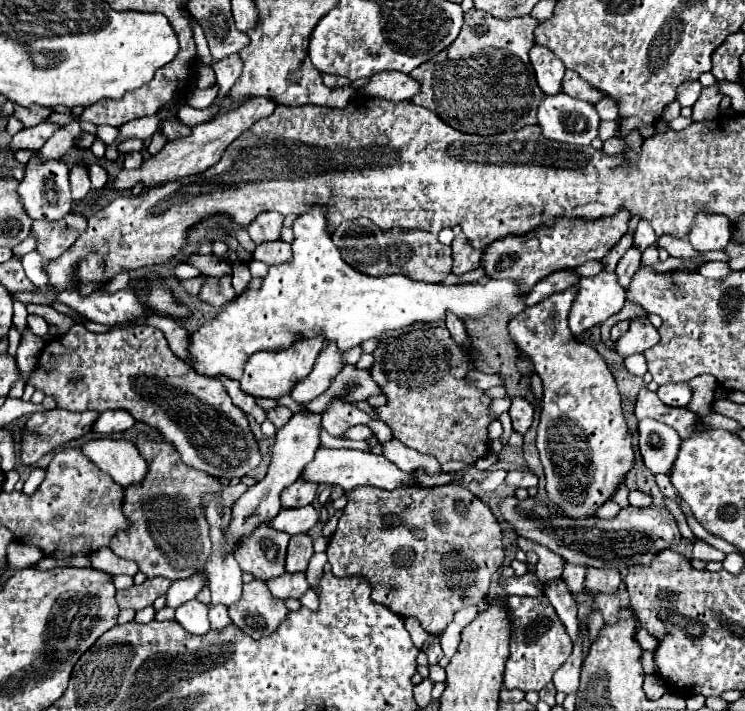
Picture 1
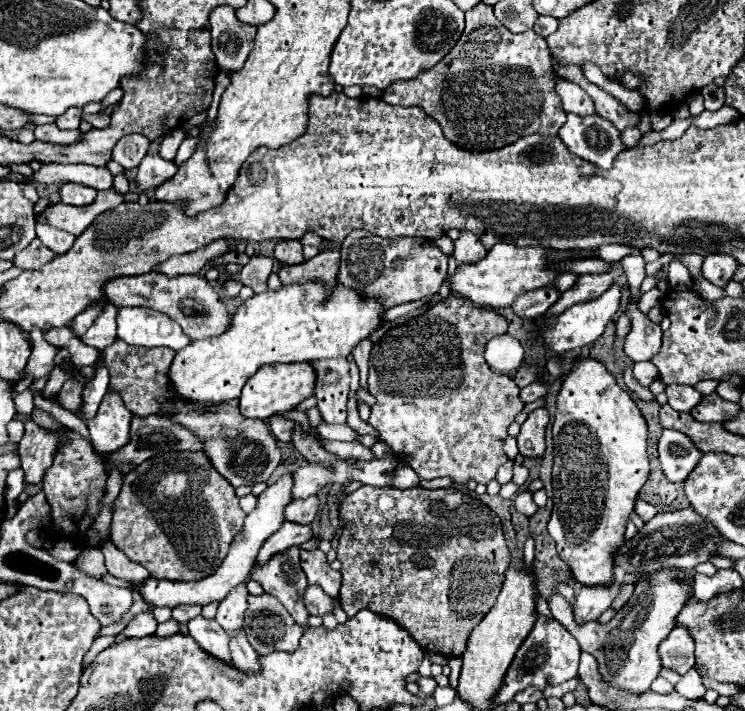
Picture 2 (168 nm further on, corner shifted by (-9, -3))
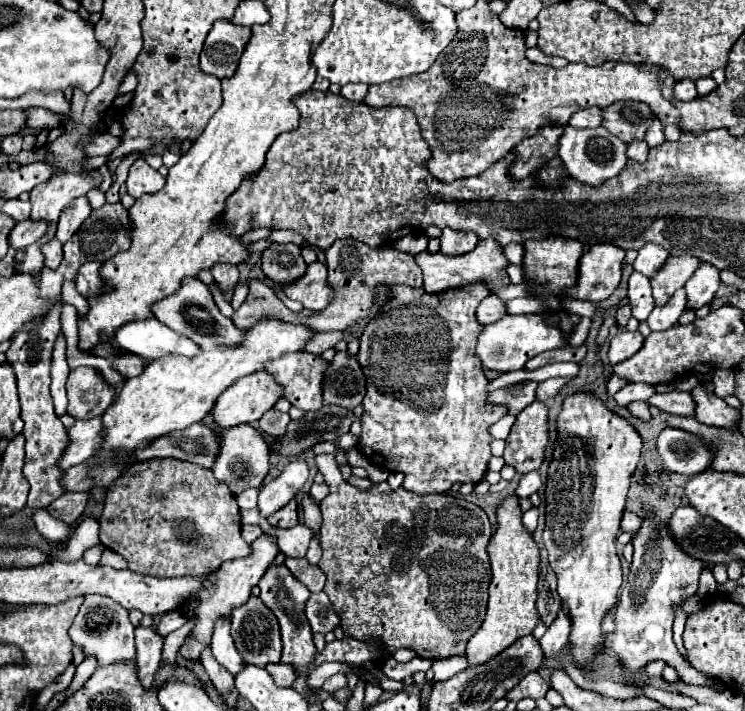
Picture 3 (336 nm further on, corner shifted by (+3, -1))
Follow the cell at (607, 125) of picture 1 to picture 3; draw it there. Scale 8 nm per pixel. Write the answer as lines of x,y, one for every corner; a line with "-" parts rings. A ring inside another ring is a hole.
632,140
628,142
628,158
636,160
636,162
646,162
648,158
648,144
644,140

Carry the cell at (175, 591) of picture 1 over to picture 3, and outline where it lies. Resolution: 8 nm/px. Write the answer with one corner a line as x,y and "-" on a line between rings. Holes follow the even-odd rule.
170,610
170,612
160,616
160,620
156,624
156,632
160,636
166,636
166,634
170,634
172,630
176,630
176,628
180,628
184,624
186,624
186,616
180,610

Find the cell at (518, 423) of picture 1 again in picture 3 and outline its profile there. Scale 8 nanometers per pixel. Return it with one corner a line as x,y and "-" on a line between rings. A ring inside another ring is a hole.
532,402
516,416
510,436
506,438
504,460
506,460
506,464
514,466
516,472
520,472
520,474
538,470
538,466
542,464
542,458
544,458
546,444
548,444
548,408
544,402

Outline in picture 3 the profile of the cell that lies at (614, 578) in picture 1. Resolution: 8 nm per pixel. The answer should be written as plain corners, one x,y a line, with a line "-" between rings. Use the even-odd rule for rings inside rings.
560,608
556,620
548,626
546,634
540,638
540,646
544,646
544,654
548,654
548,658
554,656
558,650
568,646
570,630
572,630
570,614
566,608

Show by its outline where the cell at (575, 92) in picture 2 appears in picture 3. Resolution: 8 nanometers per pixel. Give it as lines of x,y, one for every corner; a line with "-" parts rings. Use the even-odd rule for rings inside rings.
580,108
578,112
572,114
570,126
576,128
592,128
592,126
600,126
600,108

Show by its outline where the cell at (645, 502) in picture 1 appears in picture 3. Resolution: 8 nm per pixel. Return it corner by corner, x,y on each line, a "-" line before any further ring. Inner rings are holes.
624,510
624,518
622,518
622,530
626,532
638,532
642,526
642,518
630,510

